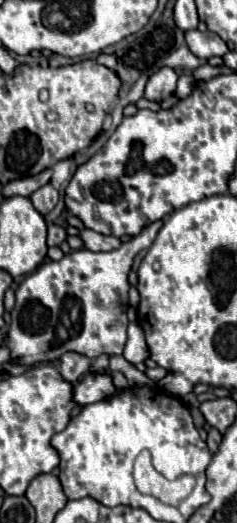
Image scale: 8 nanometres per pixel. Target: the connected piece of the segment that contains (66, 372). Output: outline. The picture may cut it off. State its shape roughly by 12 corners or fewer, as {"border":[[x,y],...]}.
{"border":[[73,352],[61,356],[63,380],[75,384],[89,370],[89,360]]}

